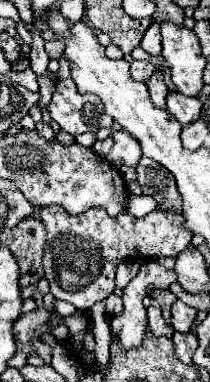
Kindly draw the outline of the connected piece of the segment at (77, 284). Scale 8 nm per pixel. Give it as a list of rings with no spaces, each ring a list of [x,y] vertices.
[[[46,205],[36,215],[46,225],[42,265],[50,291],[56,299],[68,301],[80,311],[88,311],[94,303],[114,293],[114,271],[120,261],[176,257],[192,241],[192,233],[182,229],[182,213],[178,211],[156,209],[138,219],[130,213],[110,217],[98,207],[82,215],[70,215],[60,205]]]

